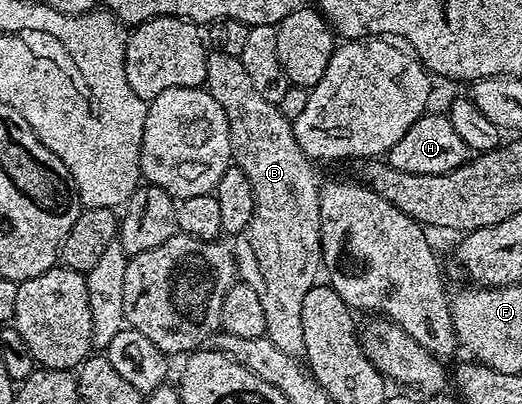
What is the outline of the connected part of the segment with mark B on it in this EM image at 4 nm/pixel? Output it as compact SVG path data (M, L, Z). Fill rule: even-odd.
M213 50L208 57L204 87L222 105L230 125L232 158L235 166L250 177L250 189L254 189L254 217L242 233L234 236L231 244L232 255L236 258L239 282L250 285L258 293L258 302L262 305L262 314L266 317L264 334L282 353L300 359L304 354L302 341L302 297L317 282L316 274L322 271L320 253L320 183L316 179L313 160L302 151L295 140L293 120L280 112L277 104L266 101L258 94L258 89L250 81L246 69L238 55L227 55Z

